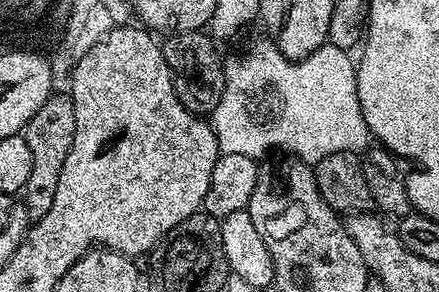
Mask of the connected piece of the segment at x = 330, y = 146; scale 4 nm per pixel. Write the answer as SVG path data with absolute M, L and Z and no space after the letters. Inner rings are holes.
M262 39L243 58L229 58L224 65L225 91L211 115L220 151L261 160L269 150L277 148L277 151L296 156L312 166L337 152L359 154L366 151L371 135L357 96L357 64L353 58L351 60L352 55L328 42L305 59L293 61L281 54L274 40Z

